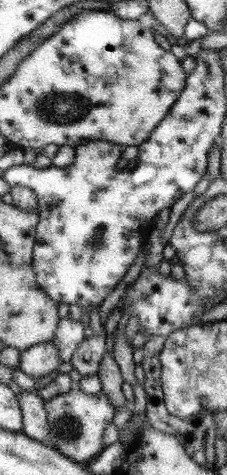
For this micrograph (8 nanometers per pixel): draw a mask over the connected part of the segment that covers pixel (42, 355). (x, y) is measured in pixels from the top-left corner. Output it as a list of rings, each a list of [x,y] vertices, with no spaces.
[[[52,341],[40,343],[21,353],[19,369],[33,378],[42,378],[61,369],[61,358]]]

